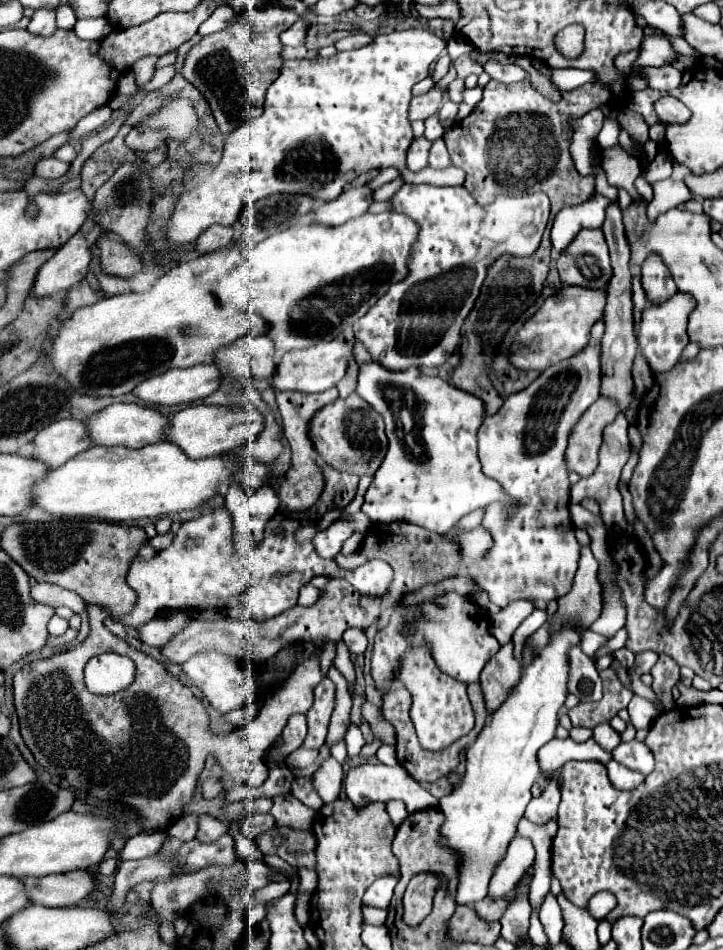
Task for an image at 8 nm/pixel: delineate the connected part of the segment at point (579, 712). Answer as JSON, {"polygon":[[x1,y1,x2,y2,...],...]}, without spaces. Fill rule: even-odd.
{"polygon":[[613,668,599,670,599,676,603,680,603,698,599,702,577,704,575,708,567,710,567,716,571,718,573,726,595,728,597,724,609,722,619,710,627,708,629,700,633,698,633,692,623,686]]}

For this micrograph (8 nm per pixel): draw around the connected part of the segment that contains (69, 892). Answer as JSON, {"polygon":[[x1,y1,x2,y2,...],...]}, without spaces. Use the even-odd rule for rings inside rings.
{"polygon":[[75,870,43,878,25,878,25,886,33,904,75,906,97,888,97,878,93,872]]}

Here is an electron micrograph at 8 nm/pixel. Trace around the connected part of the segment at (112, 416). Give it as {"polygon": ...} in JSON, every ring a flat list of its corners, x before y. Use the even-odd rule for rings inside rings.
{"polygon":[[111,404,107,410,85,420,89,428,89,436,93,444,99,446,125,446,125,448,143,448,147,444,157,444,165,436,165,428,169,424,167,416,155,408,139,406,139,404]]}

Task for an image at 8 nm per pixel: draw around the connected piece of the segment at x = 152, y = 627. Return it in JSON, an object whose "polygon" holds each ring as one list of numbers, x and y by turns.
{"polygon":[[175,612,173,618,171,616,166,617,165,620,164,618,160,618,160,622,149,622,149,624,145,624,145,626,137,628,137,630,139,630,141,640,143,640,145,644,156,648,163,648,163,646,165,646,167,642,171,642,171,638,173,638,175,634,179,634,192,619,192,616,189,615,188,620,188,614,186,612]]}

